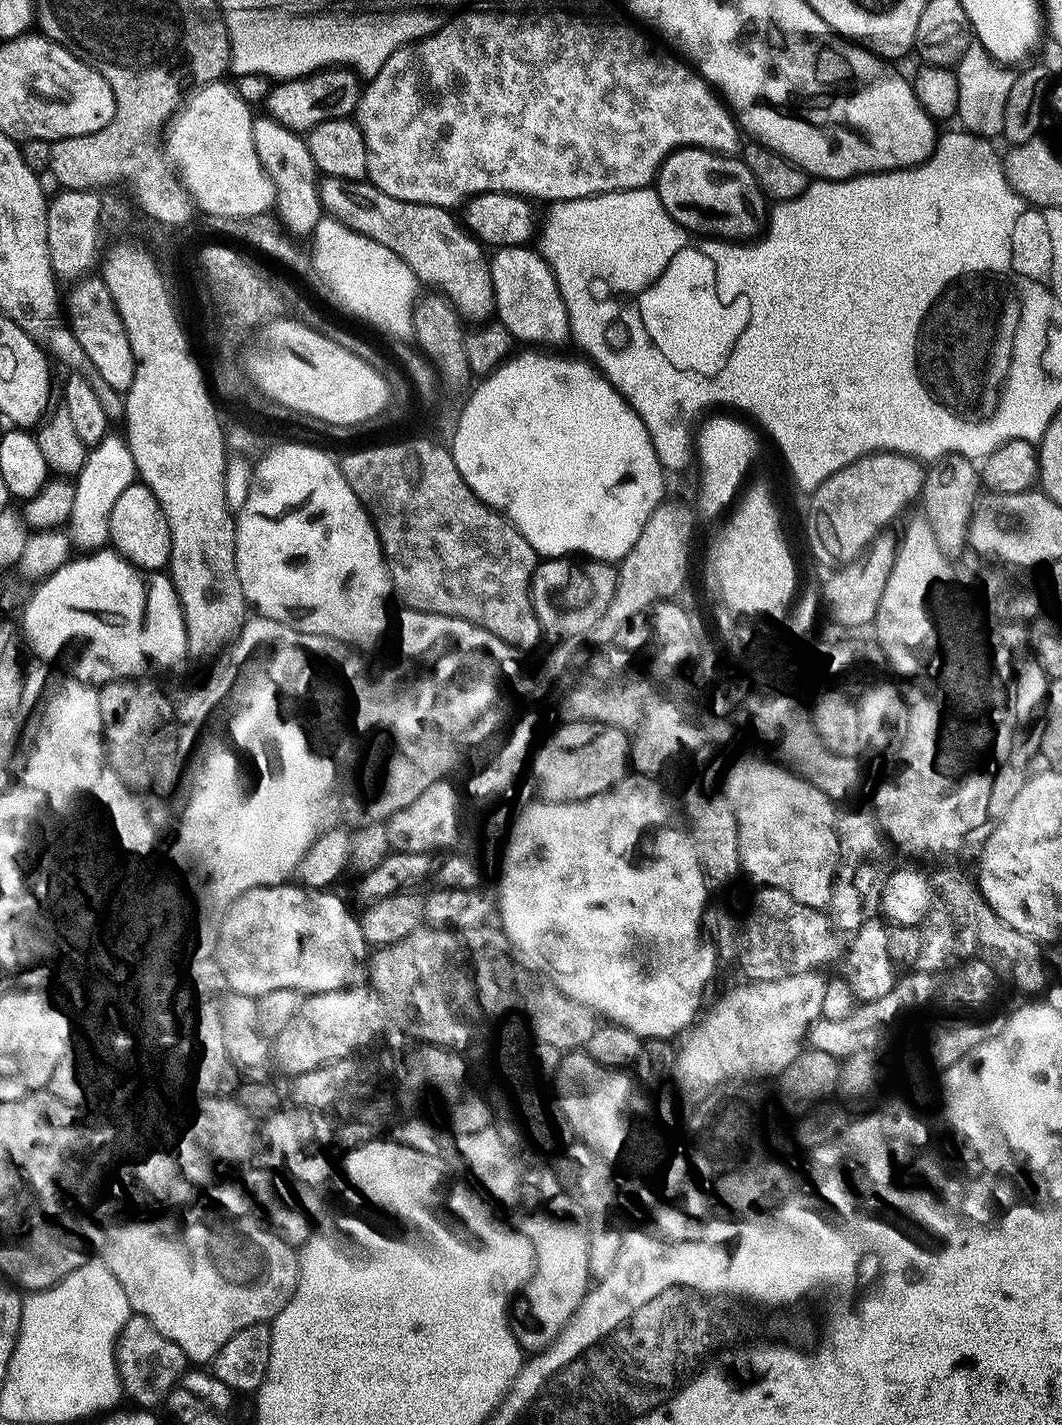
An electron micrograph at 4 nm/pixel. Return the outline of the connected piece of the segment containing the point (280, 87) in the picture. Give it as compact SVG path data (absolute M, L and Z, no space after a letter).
M339 66L325 68L322 72L313 72L311 76L277 83L267 97L267 115L292 132L307 134L322 122L351 117L360 104L361 95L362 80L357 73Z

